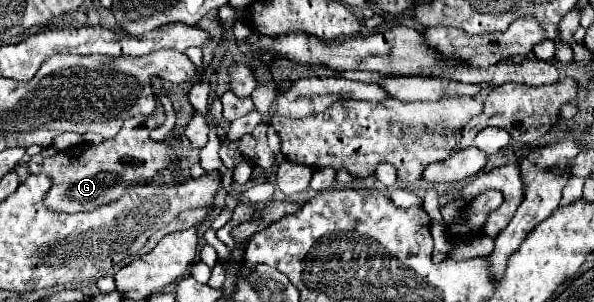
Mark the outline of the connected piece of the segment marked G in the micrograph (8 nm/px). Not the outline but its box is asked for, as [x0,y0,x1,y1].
[29,116,181,214]

